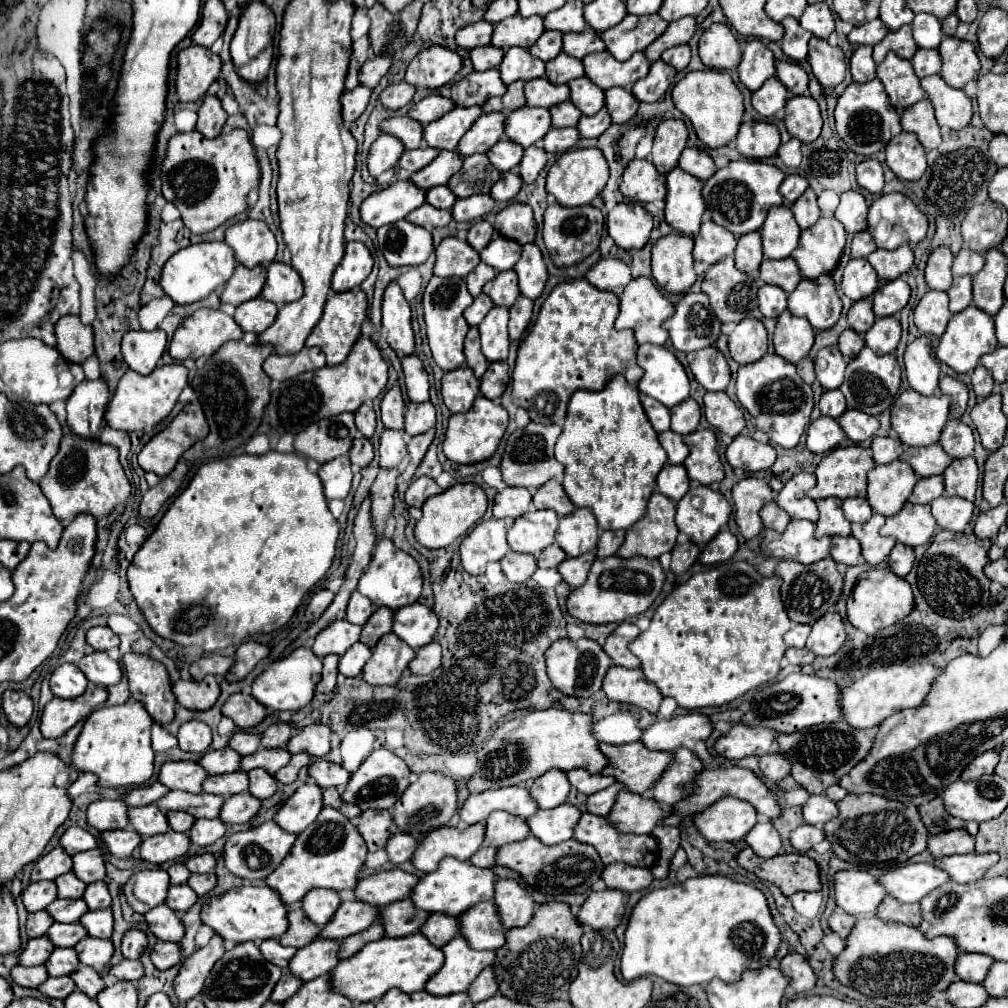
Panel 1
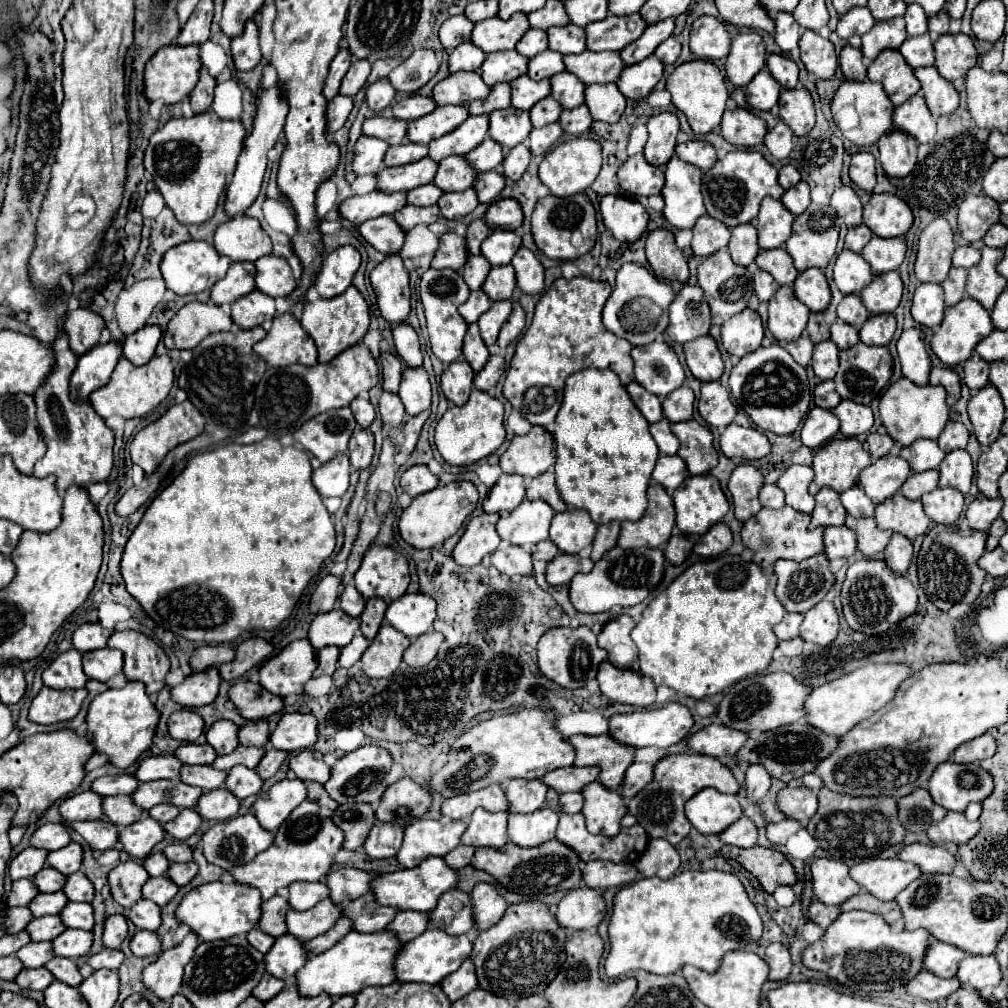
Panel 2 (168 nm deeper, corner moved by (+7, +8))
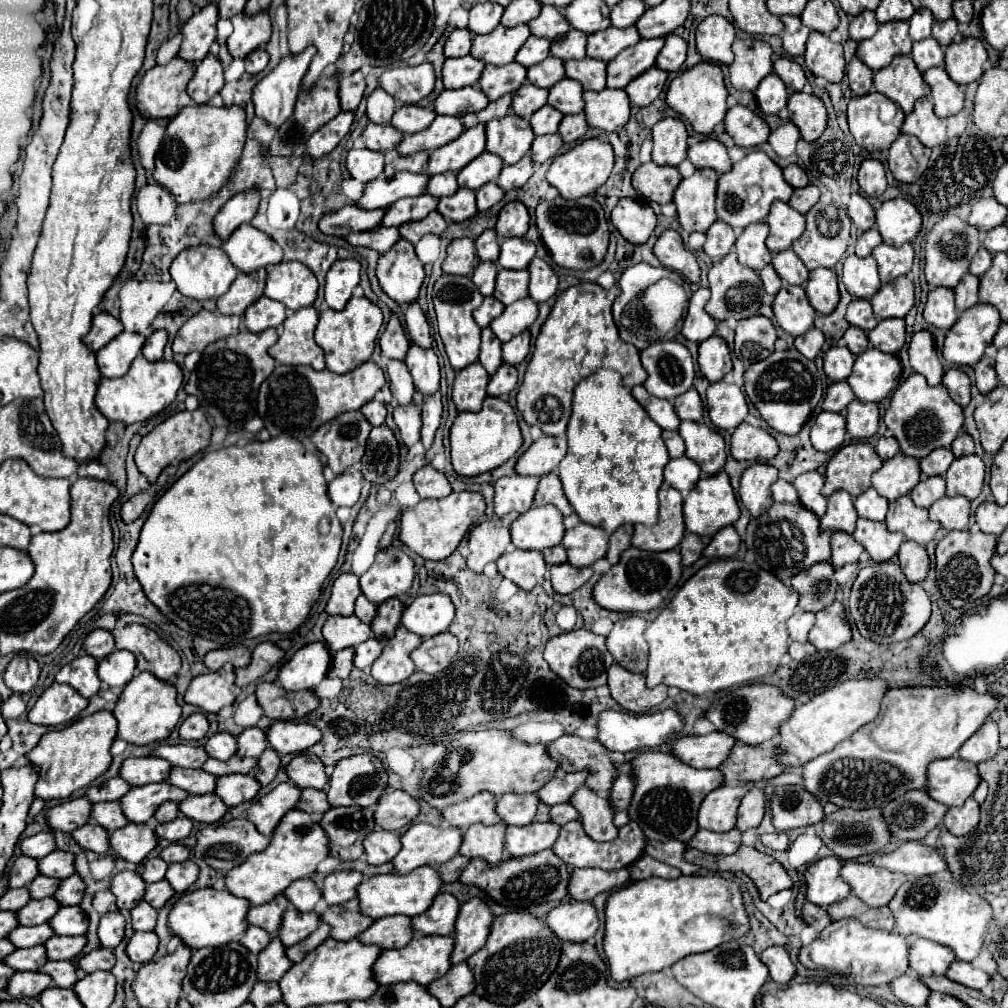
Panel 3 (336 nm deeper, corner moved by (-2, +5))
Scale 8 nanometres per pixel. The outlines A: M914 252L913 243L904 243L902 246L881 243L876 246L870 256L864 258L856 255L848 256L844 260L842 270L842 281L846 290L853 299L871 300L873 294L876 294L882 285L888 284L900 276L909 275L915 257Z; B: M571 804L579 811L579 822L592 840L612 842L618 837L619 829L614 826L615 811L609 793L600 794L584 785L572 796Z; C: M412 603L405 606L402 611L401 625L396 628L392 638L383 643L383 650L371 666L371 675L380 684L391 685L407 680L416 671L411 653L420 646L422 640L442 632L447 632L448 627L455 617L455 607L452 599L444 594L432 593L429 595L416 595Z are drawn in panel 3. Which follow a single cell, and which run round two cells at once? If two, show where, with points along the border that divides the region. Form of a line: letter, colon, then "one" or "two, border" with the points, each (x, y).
A: two, border (870, 255), (877, 264), (878, 276), (883, 284)
B: one
C: two, border (400, 625), (412, 631), (423, 638)

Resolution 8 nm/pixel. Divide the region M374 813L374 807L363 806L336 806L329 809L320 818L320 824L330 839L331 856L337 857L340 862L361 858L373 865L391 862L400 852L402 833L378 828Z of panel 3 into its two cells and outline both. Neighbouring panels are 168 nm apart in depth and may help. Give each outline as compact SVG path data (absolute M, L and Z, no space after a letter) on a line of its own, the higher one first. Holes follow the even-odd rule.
M336 806L320 818L328 834L331 856L341 861L364 858L364 840L377 829L374 807Z
M377 828L364 840L364 858L373 865L391 862L401 849L402 833Z

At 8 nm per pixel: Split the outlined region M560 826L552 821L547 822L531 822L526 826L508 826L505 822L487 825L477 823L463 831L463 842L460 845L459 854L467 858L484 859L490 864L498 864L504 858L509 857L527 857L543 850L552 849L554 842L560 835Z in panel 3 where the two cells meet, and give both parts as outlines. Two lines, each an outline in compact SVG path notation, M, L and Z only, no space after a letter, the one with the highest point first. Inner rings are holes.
M552 821L531 822L526 826L508 826L505 834L505 853L509 857L527 857L552 849L560 835L560 826Z
M505 822L487 825L477 823L463 831L463 842L459 854L467 858L484 859L490 864L498 864L506 858L505 834L508 825Z

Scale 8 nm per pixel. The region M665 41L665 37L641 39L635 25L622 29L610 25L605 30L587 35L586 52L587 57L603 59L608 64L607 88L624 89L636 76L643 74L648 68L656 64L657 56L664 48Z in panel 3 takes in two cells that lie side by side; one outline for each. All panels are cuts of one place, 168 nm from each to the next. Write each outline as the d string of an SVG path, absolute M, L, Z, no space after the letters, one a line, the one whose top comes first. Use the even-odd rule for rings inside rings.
M610 25L605 30L587 35L587 57L603 59L606 63L619 56L624 49L640 42L640 34L635 25L616 28Z
M665 37L640 39L638 44L624 49L607 63L607 88L624 89L636 76L655 65L665 41Z

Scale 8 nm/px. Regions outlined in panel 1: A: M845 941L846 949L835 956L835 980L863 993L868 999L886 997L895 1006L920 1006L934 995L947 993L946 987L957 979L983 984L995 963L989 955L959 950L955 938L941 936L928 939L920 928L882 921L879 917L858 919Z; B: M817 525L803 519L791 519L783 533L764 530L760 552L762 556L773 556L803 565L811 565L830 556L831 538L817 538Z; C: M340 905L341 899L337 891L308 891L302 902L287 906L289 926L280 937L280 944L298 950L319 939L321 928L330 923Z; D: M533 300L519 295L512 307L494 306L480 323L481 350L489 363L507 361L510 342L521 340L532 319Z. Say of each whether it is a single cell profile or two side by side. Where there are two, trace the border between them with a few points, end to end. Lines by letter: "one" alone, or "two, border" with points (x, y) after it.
A: two, border (962, 951), (954, 961), (954, 973), (957, 978)
B: one
C: two, border (301, 902), (305, 914), (321, 927)
D: two, border (509, 307), (506, 328), (511, 340)

